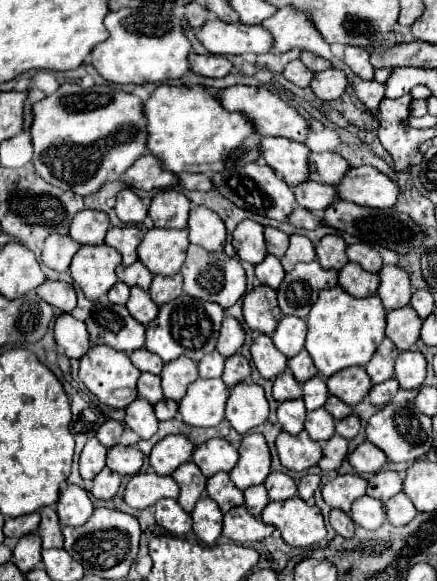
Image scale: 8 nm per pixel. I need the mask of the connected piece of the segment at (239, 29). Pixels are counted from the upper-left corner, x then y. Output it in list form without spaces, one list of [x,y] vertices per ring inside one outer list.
[[[219,19],[207,21],[197,33],[197,39],[207,51],[221,51],[213,55],[243,55],[243,53],[269,53],[273,49],[273,37],[269,37],[269,31],[265,31],[261,25],[243,25],[243,23],[225,23]]]

